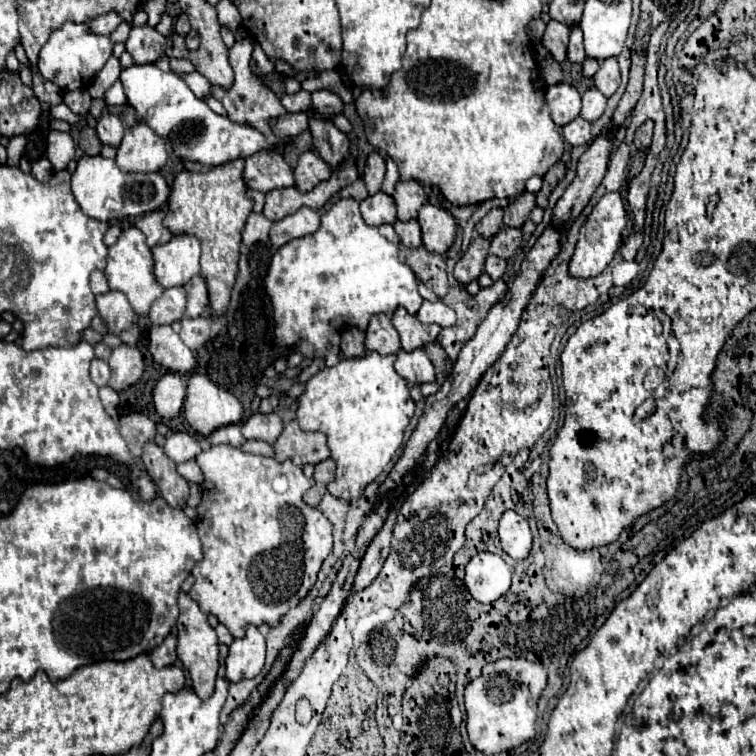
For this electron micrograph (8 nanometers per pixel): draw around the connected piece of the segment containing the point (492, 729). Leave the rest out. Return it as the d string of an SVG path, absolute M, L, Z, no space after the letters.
M502 658L486 664L482 674L466 686L466 728L470 742L484 754L498 754L534 738L536 702L546 688L546 670L524 658Z

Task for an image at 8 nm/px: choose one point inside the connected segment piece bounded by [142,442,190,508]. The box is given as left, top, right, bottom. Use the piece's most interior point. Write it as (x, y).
(162, 470)

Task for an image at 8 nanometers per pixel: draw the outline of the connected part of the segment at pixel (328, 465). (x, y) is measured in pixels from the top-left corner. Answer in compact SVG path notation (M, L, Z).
M332 458L320 462L316 468L314 468L314 480L316 480L316 486L324 492L326 484L330 484L334 480L334 470L336 470L336 464Z

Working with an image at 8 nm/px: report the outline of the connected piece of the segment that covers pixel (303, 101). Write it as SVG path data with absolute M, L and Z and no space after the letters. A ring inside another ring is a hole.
M300 90L298 94L284 94L280 102L288 112L304 112L310 106L310 92Z

